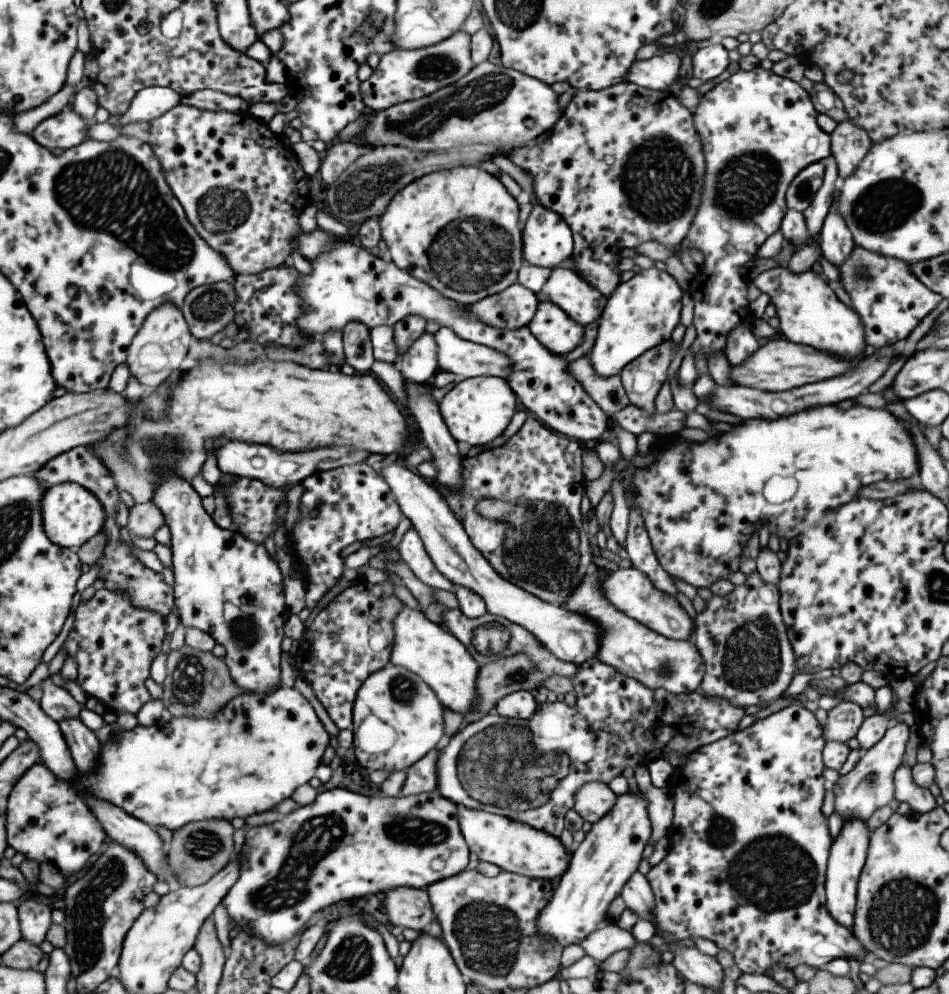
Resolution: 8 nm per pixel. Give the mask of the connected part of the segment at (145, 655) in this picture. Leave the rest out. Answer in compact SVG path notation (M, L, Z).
M104 589L97 591L94 597L89 601L80 602L80 605L75 612L74 627L62 647L65 648L65 655L67 657L72 656L72 658L76 658L76 662L78 663L77 680L80 682L88 698L94 697L101 700L106 708L106 711L116 712L117 715L121 715L123 712L131 712L136 715L140 708L146 704L146 702L152 700L146 686L144 685L144 682L146 682L146 679L150 677L150 664L152 664L154 658L161 654L162 643L164 642L166 635L167 634L164 628L164 617L162 615L146 609L136 608L133 604L130 604L129 597L123 593L113 593L107 589Z

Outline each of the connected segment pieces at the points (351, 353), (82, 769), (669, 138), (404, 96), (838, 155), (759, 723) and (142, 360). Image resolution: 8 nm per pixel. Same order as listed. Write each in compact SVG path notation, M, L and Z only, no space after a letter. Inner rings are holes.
M352 321L343 328L345 362L356 373L370 373L375 356L370 338L370 329L363 323Z
M80 717L57 722L80 774L89 773L99 762L101 742L95 731L86 727Z
M678 76L669 87L659 91L639 87L627 79L618 81L618 84L603 88L599 91L578 90L572 101L563 110L560 122L550 131L545 142L536 143L534 141L526 145L498 145L502 154L508 156L518 168L521 168L531 176L535 200L547 209L557 212L569 224L573 234L573 253L571 260L573 261L575 271L607 299L622 282L622 272L619 269L619 262L622 259L620 257L621 250L630 247L636 248L640 246L640 244L650 241L659 242L669 248L678 247L686 238L697 210L699 209L702 186L704 186L704 174L706 174L706 162L704 162L705 154L701 136L696 130L693 121L693 113L679 101L679 96L676 94L683 89L686 80L688 79Z
M462 30L456 31L452 36L438 42L438 44L419 48L416 50L394 49L380 56L378 67L373 70L372 76L367 81L362 81L361 95L369 112L383 111L398 103L415 101L431 95L441 88L450 86L466 76L476 65L471 57L471 36Z
M850 120L838 123L831 132L831 155L835 158L840 181L847 179L858 168L858 165L866 158L871 144L872 140L867 132L853 125Z
M797 702L793 705L790 705L778 712L775 712L768 716L767 718L754 721L753 724L742 731L736 731L728 736L725 736L723 739L717 740L713 743L708 743L707 745L702 745L698 747L695 751L692 751L688 756L688 761L683 766L673 769L672 779L669 781L668 789L673 794L673 799L675 805L673 806L673 819L671 822L670 828L670 848L667 853L667 856L657 865L653 866L648 874L645 877L650 883L652 892L653 892L653 909L651 914L653 915L653 920L655 921L655 930L656 934L665 935L666 937L671 937L674 941L682 940L685 938L691 939L706 939L714 944L718 945L720 950L728 951L735 960L736 966L741 970L742 973L754 973L759 975L764 975L769 971L771 967L777 967L779 964L782 967L787 969L794 970L798 965L808 965L812 968L819 969L820 966L828 964L834 958L858 958L862 956L862 962L871 961L871 956L866 952L865 948L859 943L859 940L853 935L853 932L845 926L842 926L838 921L834 920L834 917L829 913L827 909L827 896L825 893L825 880L826 880L826 871L827 871L827 862L829 857L829 850L832 843L832 836L829 831L828 819L822 813L822 804L824 800L824 793L828 789L828 784L822 775L824 772L824 763L823 763L823 748L827 743L826 738L824 738L824 730L822 730L821 725L818 723L818 720L814 716L814 713L802 706L800 702Z
M170 303L155 308L144 319L141 329L128 347L126 363L131 376L135 376L144 388L155 389L185 366L193 341L194 336L179 308Z

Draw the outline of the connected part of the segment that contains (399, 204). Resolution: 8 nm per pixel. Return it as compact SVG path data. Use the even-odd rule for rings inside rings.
M468 165L442 169L441 171L424 175L422 178L411 182L392 198L386 212L378 220L381 226L381 238L386 242L393 260L392 262L398 268L409 272L411 276L415 276L418 280L430 285L443 297L452 299L462 305L471 305L487 296L502 292L505 288L517 282L518 271L525 261L523 257L523 231L518 226L518 213L520 212L518 206L516 197L510 195L510 192L508 192L496 175L491 175L479 166Z

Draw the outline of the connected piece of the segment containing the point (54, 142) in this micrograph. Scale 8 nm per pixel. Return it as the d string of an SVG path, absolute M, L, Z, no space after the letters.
M62 110L43 120L29 135L44 148L62 148L65 151L86 140L87 124L73 110Z

